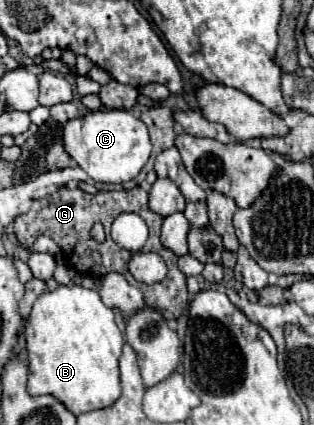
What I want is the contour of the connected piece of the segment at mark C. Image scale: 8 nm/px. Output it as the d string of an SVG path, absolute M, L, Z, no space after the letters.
M99 109L83 117L75 117L63 127L65 151L77 165L93 179L103 183L125 183L139 175L151 155L151 141L147 127L131 111L125 109Z

